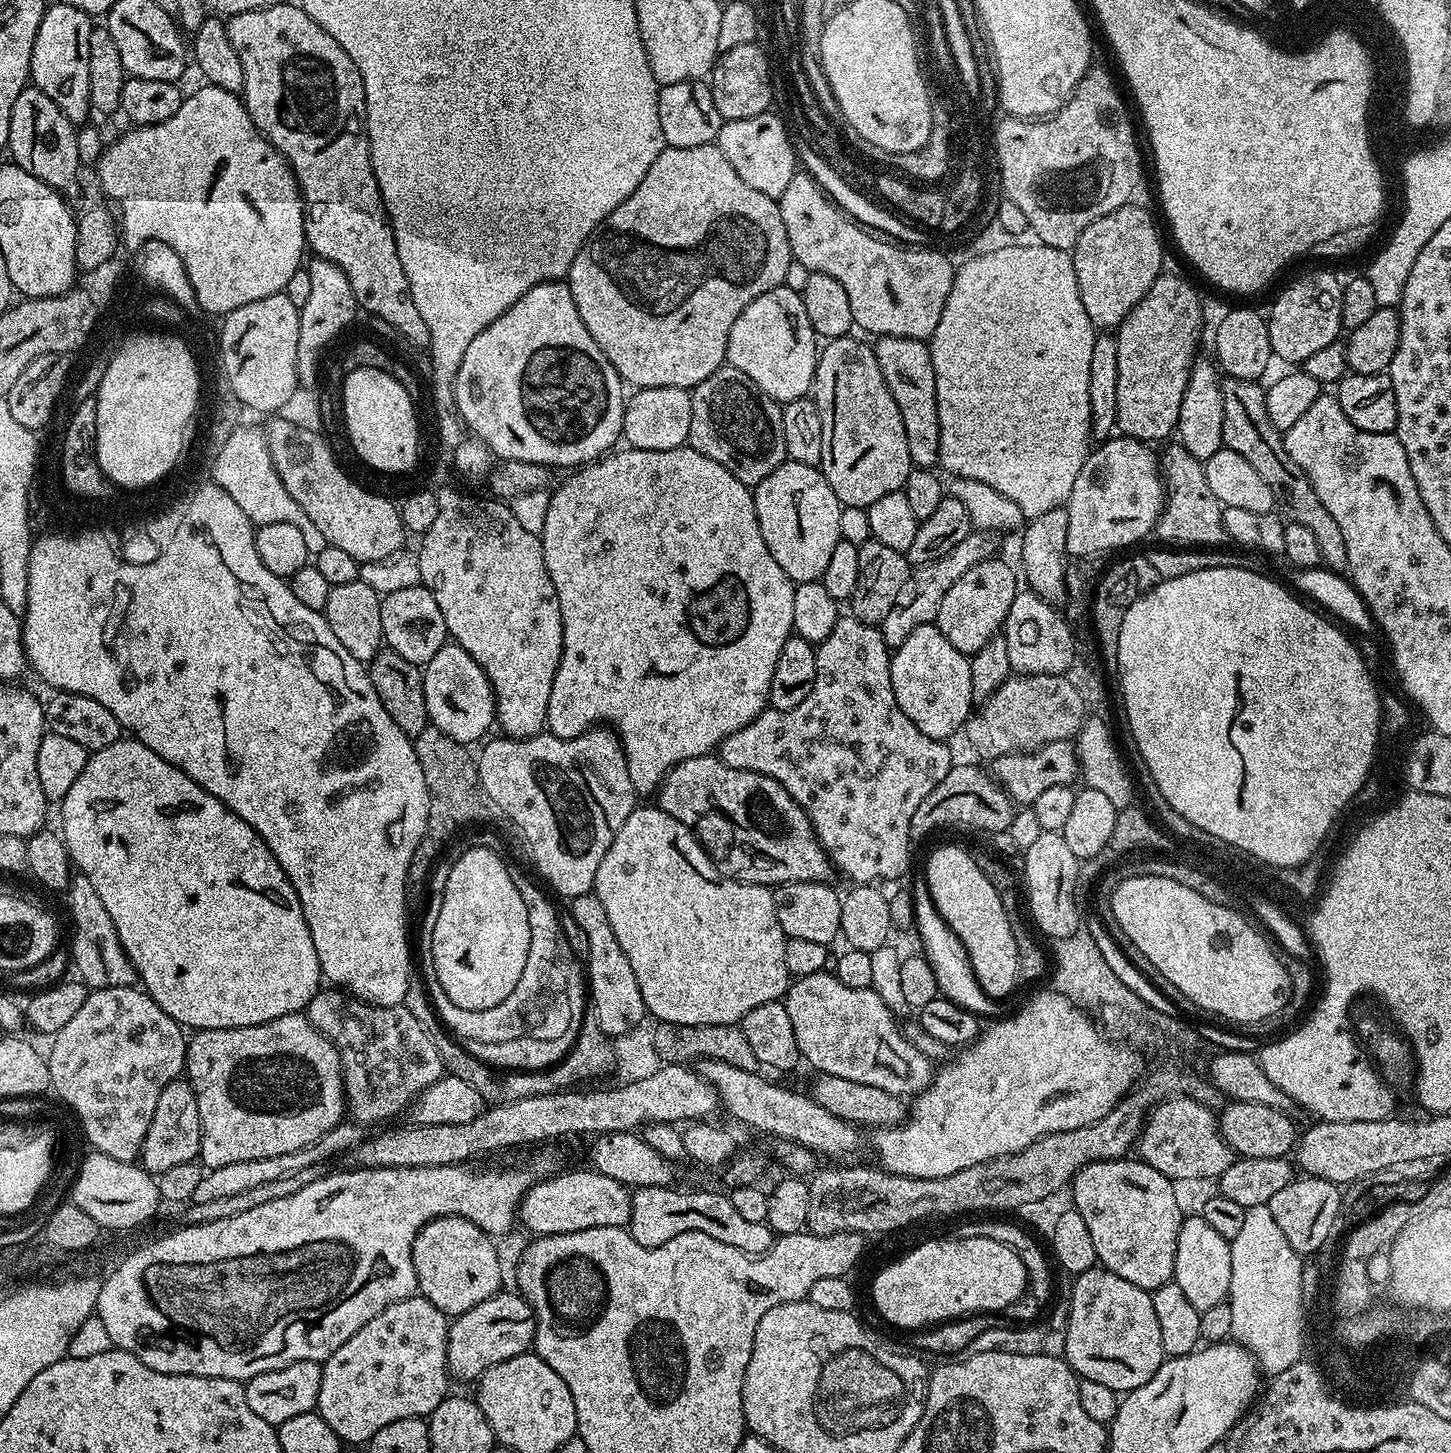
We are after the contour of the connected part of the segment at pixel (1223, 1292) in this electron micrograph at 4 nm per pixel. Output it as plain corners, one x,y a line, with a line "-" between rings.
1185,1215
1182,1226
1178,1230
1178,1250
1174,1258
1172,1271
1174,1282
1186,1294
1186,1298
1199,1312
1210,1310
1210,1306
1225,1303
1230,1290
1230,1258
1232,1246
1230,1241
1222,1238
1210,1227
1210,1222
1204,1220
1203,1215

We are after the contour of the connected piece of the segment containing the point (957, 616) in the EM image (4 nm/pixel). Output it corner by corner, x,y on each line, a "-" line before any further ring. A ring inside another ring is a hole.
1001,558
983,560
978,566
970,566
950,590
946,590
946,598
942,598
942,606
935,618
935,625
950,638
950,646
959,652
971,654
982,650
986,642
1003,629
1004,619
1010,610
1010,602
1014,602
1018,591
1016,576
1012,568

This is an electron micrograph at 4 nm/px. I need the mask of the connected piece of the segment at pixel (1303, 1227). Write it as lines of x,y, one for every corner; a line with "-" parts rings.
1305,1176
1294,1178
1267,1205
1273,1214
1274,1222
1278,1222
1278,1230
1286,1234
1286,1242
1295,1252
1307,1254
1316,1252
1328,1240
1336,1219
1342,1216
1342,1192
1337,1185
1320,1176

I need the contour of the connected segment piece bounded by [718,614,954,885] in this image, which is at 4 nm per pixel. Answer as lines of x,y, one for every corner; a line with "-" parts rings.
851,614
841,615
834,630
830,630
830,634
816,649
816,673
814,686
810,686
810,694
806,694
806,698
802,698
802,702
798,702
794,710
783,712
771,706
765,708
758,714
758,718
754,718
754,722
730,734
730,738
721,742
718,749
720,760
726,762
726,766
734,766
734,770
754,770
758,774
766,774
778,781
788,791
790,798
794,798
794,802
798,802
798,806
802,806
802,810
810,818
816,837
819,838
824,852
832,861
835,871
849,876
856,884
875,885
880,882
876,880
896,880
904,871
905,873
909,871
908,863
912,860
912,848
908,843
913,843
914,840
912,835
914,810
918,810
918,806
926,802
926,794
930,794
930,790
934,790
934,786
938,786
938,782
942,782
942,778
946,778
946,774
950,774
954,766
949,745
942,740
926,738
926,734
922,734
922,730
918,730
918,726
914,726
914,722
910,722
910,718
902,714
902,706
898,706
898,698
894,698
894,686
890,682
891,661
888,643
882,638
877,625
863,624

